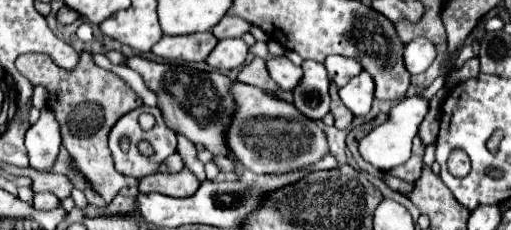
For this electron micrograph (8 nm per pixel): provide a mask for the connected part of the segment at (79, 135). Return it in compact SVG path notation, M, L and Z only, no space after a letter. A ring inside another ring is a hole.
M81 53L81 61L75 71L65 71L57 67L49 55L21 55L17 59L17 69L33 85L45 85L51 93L49 107L61 123L63 145L81 169L81 173L89 179L89 183L93 183L95 191L105 199L105 203L109 203L123 187L137 187L137 179L123 177L115 171L113 157L107 147L109 129L117 123L117 119L141 105L139 95L135 95L133 89L119 75L95 65L89 53ZM69 139L79 141L69 147Z

